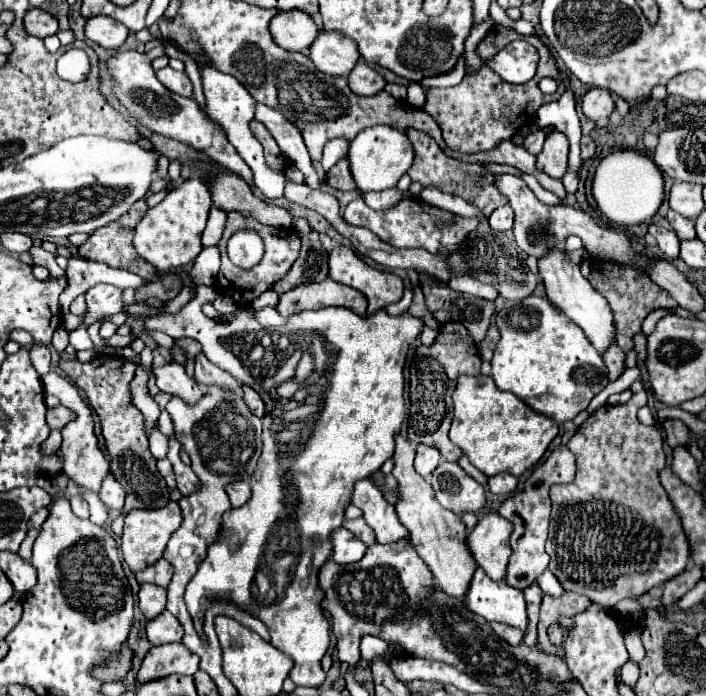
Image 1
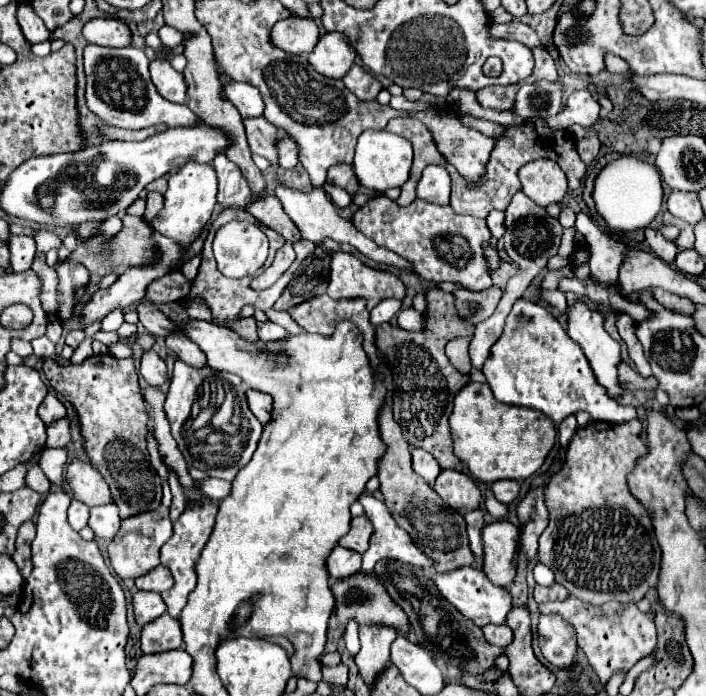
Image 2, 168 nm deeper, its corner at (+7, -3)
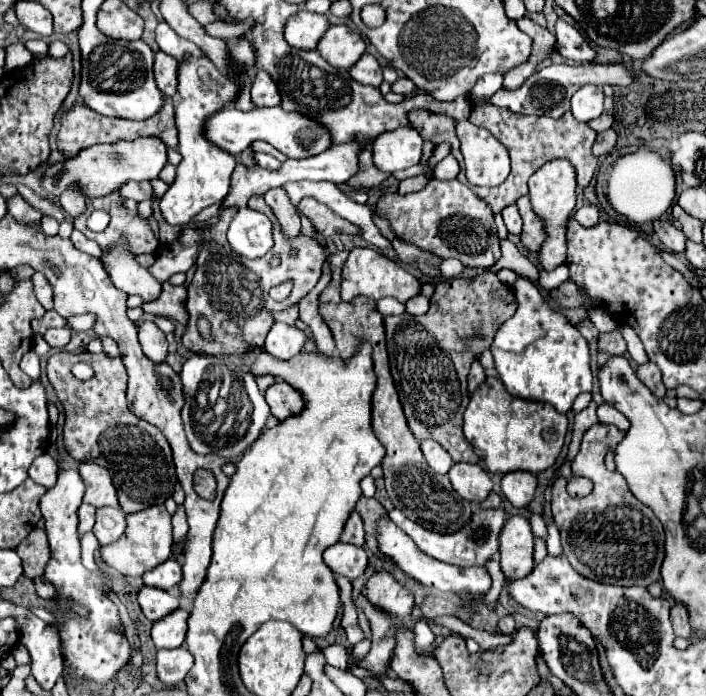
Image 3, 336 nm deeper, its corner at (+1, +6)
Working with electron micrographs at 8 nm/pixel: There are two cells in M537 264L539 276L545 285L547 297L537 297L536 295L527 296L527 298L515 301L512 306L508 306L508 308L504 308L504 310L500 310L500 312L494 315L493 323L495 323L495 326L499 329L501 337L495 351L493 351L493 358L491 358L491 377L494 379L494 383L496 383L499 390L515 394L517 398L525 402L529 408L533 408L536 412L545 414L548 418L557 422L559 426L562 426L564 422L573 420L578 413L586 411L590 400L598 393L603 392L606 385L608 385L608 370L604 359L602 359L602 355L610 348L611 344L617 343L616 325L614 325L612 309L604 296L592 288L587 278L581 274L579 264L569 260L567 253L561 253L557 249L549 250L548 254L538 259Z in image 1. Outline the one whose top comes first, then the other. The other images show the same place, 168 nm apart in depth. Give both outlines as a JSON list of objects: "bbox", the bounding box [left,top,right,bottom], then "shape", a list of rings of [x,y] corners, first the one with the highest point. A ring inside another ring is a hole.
[{"bbox":[537,249,617,355],"shape":[[[557,249],[549,250],[548,254],[538,259],[537,264],[548,301],[581,328],[598,354],[603,355],[611,344],[617,343],[612,309],[604,296],[596,292],[581,274],[579,264],[569,260],[567,253],[561,253]]]},{"bbox":[491,296,609,426],"shape":[[[527,296],[494,315],[493,323],[499,329],[500,341],[491,358],[491,377],[499,390],[515,394],[529,408],[545,414],[562,426],[586,411],[590,400],[605,390],[609,383],[606,363],[598,354],[581,328],[548,301],[547,297]]]}]

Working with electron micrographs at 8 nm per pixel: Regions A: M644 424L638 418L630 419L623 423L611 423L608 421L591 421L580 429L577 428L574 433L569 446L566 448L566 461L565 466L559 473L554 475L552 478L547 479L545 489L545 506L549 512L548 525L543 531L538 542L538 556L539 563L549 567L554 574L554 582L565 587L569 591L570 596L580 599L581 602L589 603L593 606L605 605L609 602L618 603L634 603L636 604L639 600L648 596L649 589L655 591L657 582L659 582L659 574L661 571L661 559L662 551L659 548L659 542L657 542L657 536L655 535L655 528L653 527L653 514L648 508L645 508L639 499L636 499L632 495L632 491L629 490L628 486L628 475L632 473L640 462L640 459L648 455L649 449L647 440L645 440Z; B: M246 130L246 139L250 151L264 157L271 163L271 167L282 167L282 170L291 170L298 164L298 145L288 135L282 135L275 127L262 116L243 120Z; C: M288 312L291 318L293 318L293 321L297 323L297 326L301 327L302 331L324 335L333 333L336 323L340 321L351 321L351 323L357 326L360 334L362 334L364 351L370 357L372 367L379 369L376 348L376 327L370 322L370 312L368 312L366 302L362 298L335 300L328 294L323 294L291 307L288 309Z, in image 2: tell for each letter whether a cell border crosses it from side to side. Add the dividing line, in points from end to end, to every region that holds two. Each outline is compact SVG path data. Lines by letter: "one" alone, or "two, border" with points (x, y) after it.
A: one
B: two, border (281, 134), (277, 141), (277, 160), (280, 165)
C: one

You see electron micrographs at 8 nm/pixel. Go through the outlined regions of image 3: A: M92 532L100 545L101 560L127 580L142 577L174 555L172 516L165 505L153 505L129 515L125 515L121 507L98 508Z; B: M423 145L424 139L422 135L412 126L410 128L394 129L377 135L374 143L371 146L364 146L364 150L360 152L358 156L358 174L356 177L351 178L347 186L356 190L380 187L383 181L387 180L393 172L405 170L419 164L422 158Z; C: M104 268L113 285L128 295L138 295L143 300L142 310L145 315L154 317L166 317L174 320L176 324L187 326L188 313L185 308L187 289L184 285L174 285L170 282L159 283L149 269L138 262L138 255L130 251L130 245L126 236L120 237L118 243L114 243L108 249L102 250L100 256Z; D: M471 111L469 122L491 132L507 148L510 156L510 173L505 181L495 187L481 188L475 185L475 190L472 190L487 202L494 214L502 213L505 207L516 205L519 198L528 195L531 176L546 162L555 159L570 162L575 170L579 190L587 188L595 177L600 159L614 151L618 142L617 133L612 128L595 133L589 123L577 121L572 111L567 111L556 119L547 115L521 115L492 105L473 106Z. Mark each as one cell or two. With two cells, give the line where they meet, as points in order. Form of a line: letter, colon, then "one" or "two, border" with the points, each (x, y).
A: two, border (126, 515), (122, 534), (114, 541), (100, 546)
B: two, border (371, 146), (373, 163), (382, 171), (391, 173)
C: two, border (162, 283), (157, 296), (145, 302)
D: two, border (597, 133), (591, 146), (591, 151), (599, 159)

